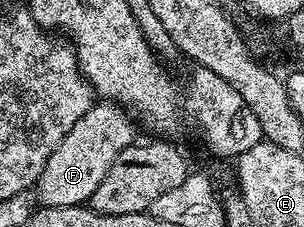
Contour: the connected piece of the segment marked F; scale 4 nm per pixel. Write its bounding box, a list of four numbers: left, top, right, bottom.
[34,102,133,208]

